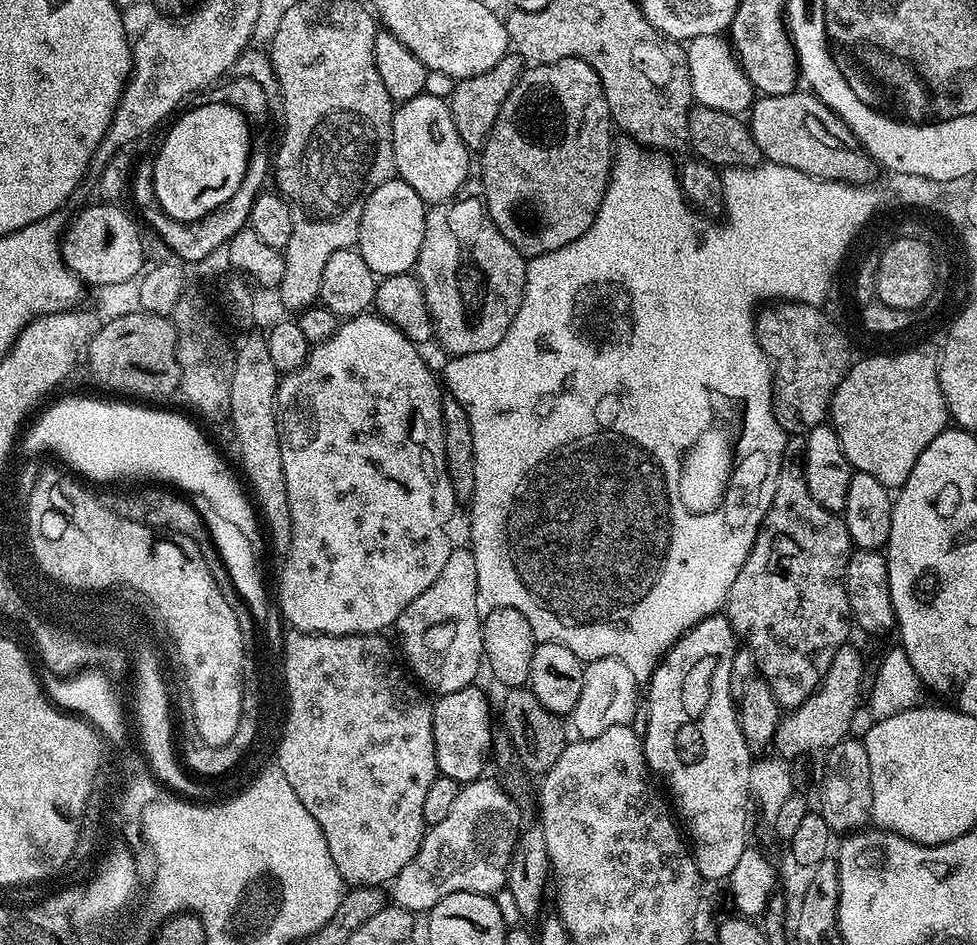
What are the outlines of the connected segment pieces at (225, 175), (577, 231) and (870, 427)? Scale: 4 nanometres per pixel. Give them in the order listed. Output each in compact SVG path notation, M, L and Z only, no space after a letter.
M207 102L200 104L197 108L189 110L185 116L180 116L176 120L176 125L164 136L164 141L160 144L160 149L156 152L156 160L151 161L152 165L152 189L162 206L162 210L172 220L180 220L183 224L190 223L191 220L201 220L210 210L222 206L234 190L242 182L246 174L248 157L254 141L248 133L250 121L243 112L234 106L219 102Z
M562 58L556 64L534 64L525 67L523 74L518 78L514 90L506 94L506 102L502 102L502 110L498 110L498 118L488 135L488 141L484 143L480 156L480 180L484 183L484 192L482 199L484 205L488 208L490 218L494 226L506 237L511 244L515 246L526 258L550 254L586 234L602 206L602 198L606 194L608 179L612 177L612 162L614 159L614 143L612 144L612 132L614 125L612 123L612 111L606 102L606 94L602 90L602 82L598 74L588 63L579 58Z
M898 350L893 356L868 356L865 360L858 361L857 364L855 361L849 367L848 373L842 378L838 390L834 390L830 409L830 423L832 429L838 434L838 442L842 442L842 454L846 454L846 458L852 463L855 471L870 474L870 478L878 478L878 482L882 482L885 488L889 490L899 490L906 482L906 478L910 478L910 470L914 470L914 462L918 462L918 454L922 454L922 450L926 450L926 446L930 446L930 442L934 442L934 438L938 438L938 434L942 434L950 424L948 403L942 394L942 386L940 385L938 357L927 353L926 350L912 352L911 354L908 354L905 350Z

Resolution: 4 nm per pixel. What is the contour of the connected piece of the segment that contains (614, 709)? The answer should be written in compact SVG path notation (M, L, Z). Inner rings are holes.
M598 658L587 661L582 674L582 694L578 697L578 706L574 706L574 710L570 714L570 724L572 720L571 727L574 732L574 727L576 727L575 735L581 740L589 740L598 738L598 734L606 734L606 730L610 730L610 726L631 725L632 719L636 716L636 688L638 688L638 682L634 678L634 674L630 674L626 662L622 662L618 658Z

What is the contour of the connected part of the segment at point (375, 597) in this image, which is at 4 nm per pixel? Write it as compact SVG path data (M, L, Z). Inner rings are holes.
M379 314L349 316L343 322L337 323L334 334L330 334L330 338L326 338L321 344L314 344L309 347L308 357L302 367L279 377L276 386L276 429L278 430L278 442L282 450L282 474L286 474L286 498L290 498L290 518L292 519L292 541L286 555L283 557L283 560L285 559L284 569L280 572L280 612L292 623L291 627L295 631L316 632L320 636L371 636L383 633L388 630L384 628L391 629L395 625L396 620L402 614L402 610L406 610L406 606L410 606L410 602L414 602L414 598L418 598L418 594L422 594L422 590L430 590L430 582L434 582L434 578L438 578L442 566L446 566L446 558L450 558L454 541L448 537L448 523L451 522L452 515L458 511L458 505L454 494L454 486L450 486L450 474L448 473L448 463L444 453L442 406L440 405L442 384L437 373L435 376L428 369L428 364L420 357L420 352L421 349L412 344L410 338L406 338L406 334L402 334L402 330L398 330L383 316Z

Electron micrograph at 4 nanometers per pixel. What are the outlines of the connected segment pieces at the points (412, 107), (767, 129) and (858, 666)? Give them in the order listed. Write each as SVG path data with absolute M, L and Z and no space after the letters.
M425 94L418 98L410 98L403 101L393 111L392 114L392 141L394 142L394 162L396 163L396 176L399 179L404 180L409 186L410 190L414 190L414 194L418 194L418 198L424 200L425 205L431 206L433 204L442 204L446 200L453 199L461 191L460 188L468 180L468 156L470 156L470 149L462 142L462 138L458 138L458 129L454 127L454 118L452 117L452 110L447 99L444 100L440 96L431 96L431 94Z
M808 90L753 99L746 123L752 131L754 142L758 142L761 157L767 163L790 166L819 180L823 176L863 180L874 163L873 157L858 142L850 126L846 126L834 110L830 110Z
M843 644L810 698L781 717L773 740L773 749L781 759L793 760L812 750L827 751L851 733L849 730L856 714L864 670L862 654L854 644Z

